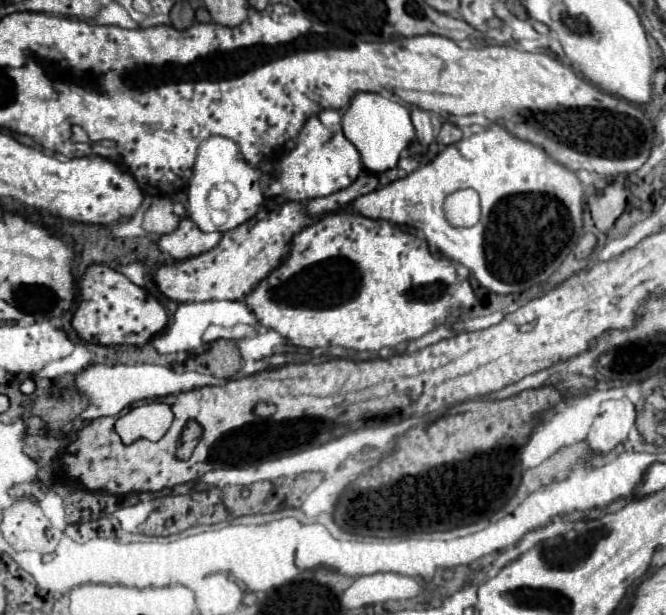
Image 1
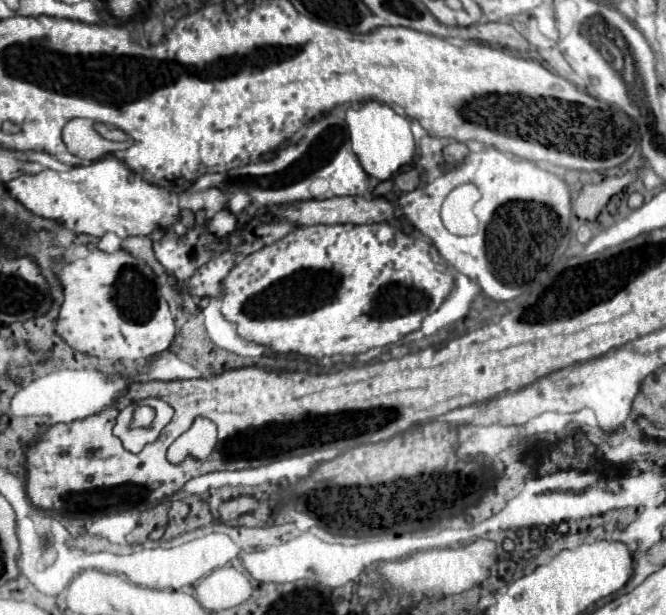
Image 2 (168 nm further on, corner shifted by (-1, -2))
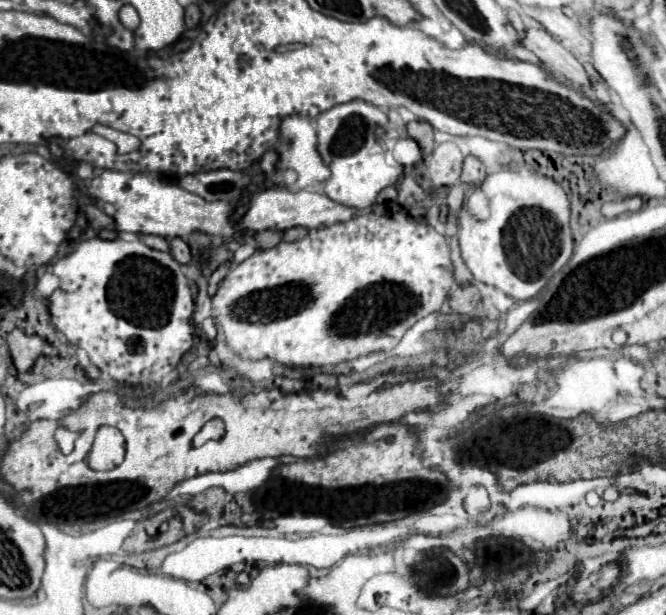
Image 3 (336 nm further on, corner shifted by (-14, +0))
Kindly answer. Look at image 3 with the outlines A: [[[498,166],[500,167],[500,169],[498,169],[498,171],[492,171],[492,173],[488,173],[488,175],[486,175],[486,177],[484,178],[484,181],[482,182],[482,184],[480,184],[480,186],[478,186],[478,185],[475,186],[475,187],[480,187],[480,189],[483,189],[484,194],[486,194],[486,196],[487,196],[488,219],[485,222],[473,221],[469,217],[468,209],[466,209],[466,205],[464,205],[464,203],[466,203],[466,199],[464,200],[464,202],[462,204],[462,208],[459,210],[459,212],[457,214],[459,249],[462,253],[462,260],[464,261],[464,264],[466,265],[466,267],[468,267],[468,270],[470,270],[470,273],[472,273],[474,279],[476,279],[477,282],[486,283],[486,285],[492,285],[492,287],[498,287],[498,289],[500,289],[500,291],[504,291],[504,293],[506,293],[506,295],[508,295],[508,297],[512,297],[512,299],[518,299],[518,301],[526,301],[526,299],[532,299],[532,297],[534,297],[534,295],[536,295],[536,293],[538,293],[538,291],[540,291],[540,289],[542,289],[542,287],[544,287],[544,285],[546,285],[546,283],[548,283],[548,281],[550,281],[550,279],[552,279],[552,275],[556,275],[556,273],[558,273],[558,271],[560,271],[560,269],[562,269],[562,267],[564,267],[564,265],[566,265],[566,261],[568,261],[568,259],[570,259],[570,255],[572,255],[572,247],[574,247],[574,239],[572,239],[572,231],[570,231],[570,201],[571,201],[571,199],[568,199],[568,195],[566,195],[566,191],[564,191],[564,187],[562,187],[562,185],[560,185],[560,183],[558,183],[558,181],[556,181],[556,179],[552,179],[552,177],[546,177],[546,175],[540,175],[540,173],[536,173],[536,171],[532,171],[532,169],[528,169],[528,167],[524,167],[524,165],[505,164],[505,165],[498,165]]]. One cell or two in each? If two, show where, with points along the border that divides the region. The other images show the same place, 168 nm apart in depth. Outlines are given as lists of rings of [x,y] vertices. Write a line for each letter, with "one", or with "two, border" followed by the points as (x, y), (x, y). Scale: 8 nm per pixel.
A: one

